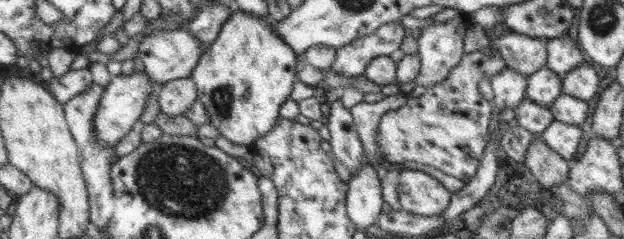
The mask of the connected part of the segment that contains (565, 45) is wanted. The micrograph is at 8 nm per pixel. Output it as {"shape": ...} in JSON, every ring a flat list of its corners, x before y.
{"shape":[[567,33,558,38,545,40,547,48,546,66,559,77,565,76,569,70,586,60,584,52]]}

